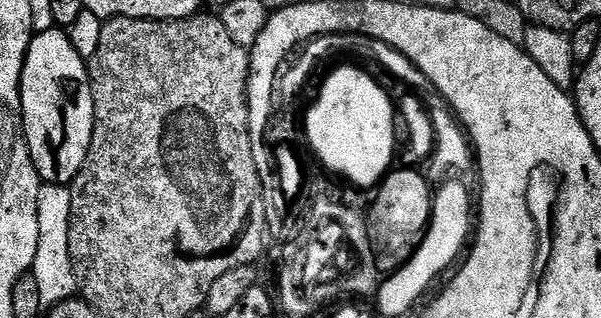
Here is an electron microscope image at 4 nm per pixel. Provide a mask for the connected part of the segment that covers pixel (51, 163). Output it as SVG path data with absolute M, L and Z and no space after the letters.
M49 27L41 33L35 32L22 68L22 130L28 143L32 163L39 178L48 185L69 186L84 167L88 147L92 143L94 130L94 100L90 86L90 71L87 62L72 47L69 36L61 28Z

